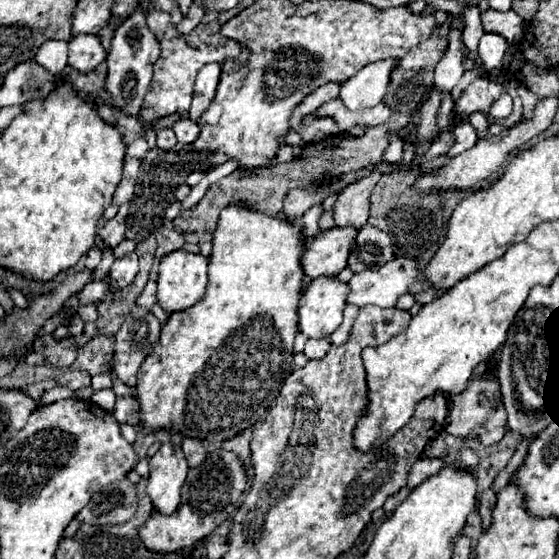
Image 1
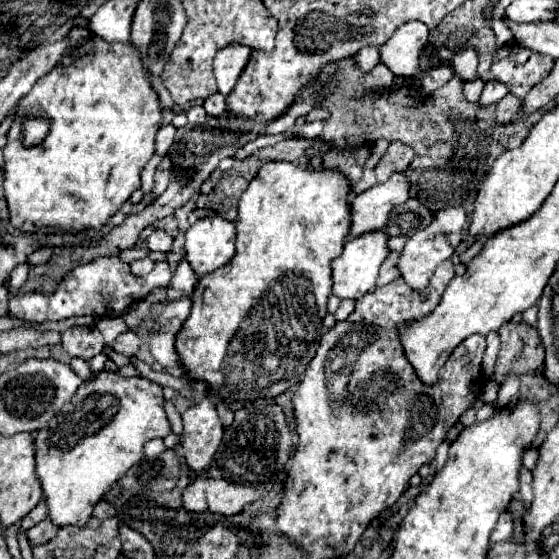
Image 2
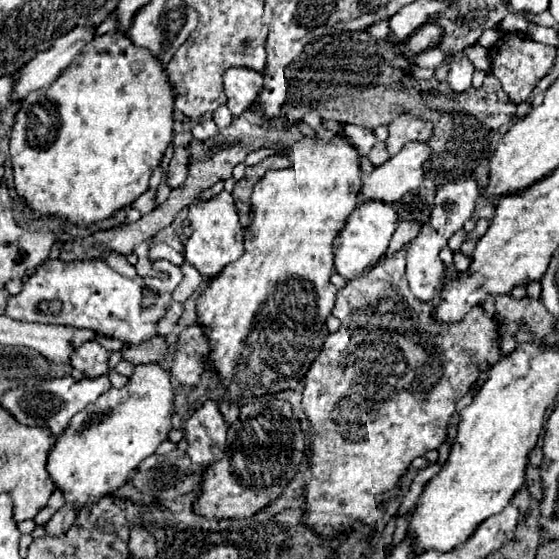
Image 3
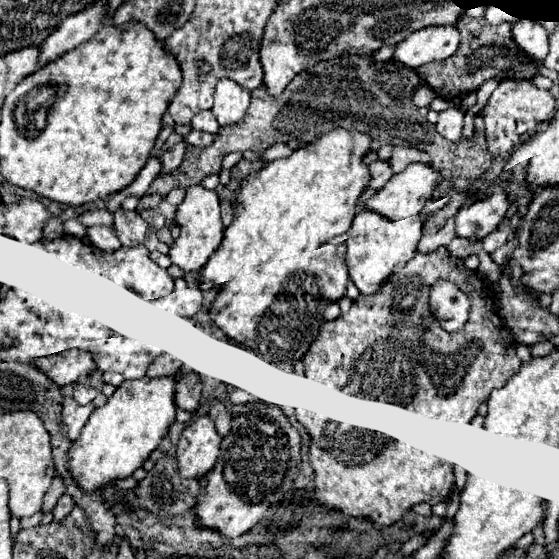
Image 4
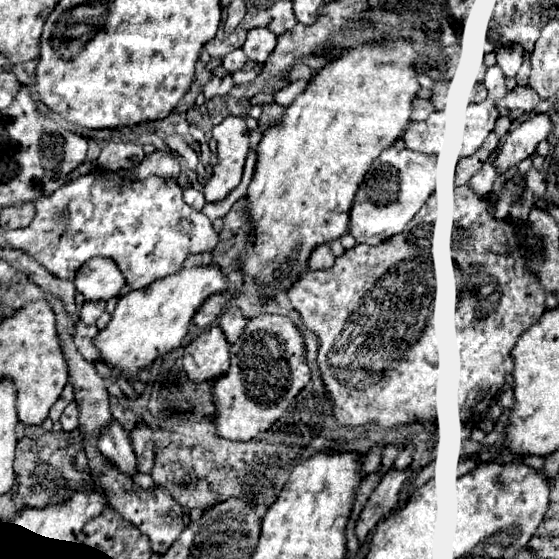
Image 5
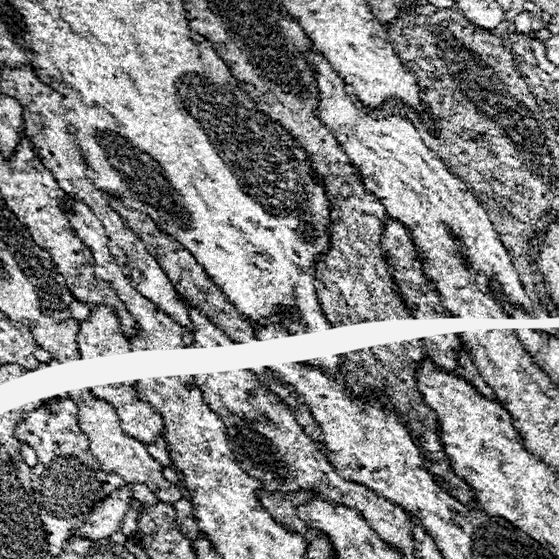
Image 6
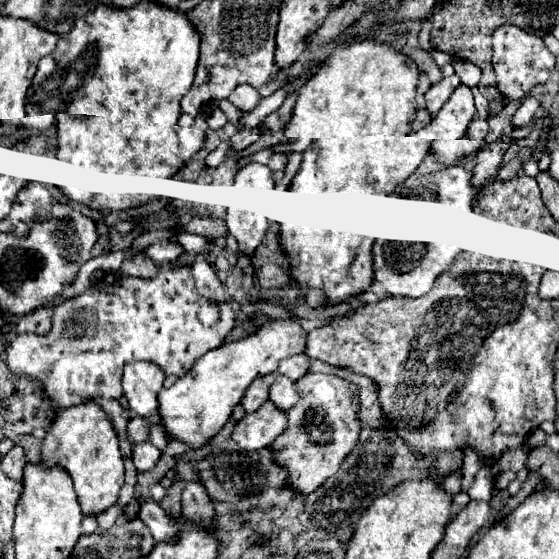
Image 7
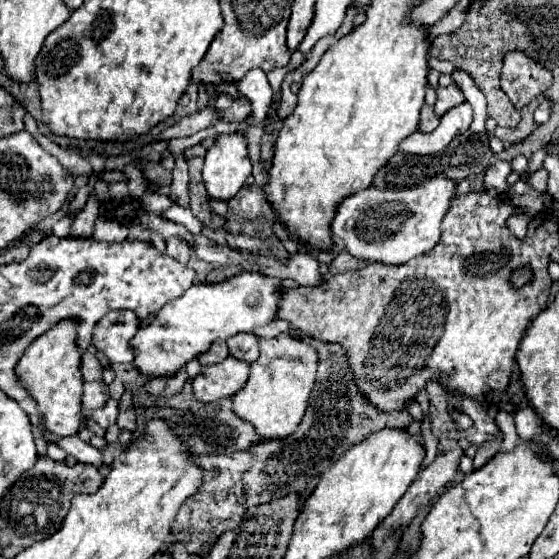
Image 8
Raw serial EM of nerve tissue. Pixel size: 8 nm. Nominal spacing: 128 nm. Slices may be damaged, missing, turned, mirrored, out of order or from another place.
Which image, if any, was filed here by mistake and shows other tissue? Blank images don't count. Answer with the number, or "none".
6

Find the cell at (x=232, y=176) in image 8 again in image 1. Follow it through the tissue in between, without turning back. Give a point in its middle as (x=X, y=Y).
(x=183, y=276)

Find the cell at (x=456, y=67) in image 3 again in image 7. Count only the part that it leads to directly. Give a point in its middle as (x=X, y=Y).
(x=445, y=129)

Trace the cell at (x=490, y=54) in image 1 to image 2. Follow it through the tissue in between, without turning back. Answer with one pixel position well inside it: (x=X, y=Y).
(x=532, y=7)

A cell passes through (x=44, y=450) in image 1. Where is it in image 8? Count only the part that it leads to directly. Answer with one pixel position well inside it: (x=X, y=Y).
(x=208, y=312)

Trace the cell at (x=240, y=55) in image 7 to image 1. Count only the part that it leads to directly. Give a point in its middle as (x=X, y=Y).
(x=169, y=93)

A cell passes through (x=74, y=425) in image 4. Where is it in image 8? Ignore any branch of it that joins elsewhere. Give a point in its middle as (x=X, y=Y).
(x=107, y=417)

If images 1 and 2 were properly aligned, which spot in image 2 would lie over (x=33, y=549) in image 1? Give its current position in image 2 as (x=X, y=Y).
(x=66, y=526)

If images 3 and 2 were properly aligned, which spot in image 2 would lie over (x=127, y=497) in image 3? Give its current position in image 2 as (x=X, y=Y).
(x=124, y=485)

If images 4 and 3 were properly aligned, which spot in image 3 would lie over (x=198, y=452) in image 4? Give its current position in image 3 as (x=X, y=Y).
(x=210, y=426)

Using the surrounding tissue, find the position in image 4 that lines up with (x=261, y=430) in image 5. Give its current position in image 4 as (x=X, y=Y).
(x=257, y=509)

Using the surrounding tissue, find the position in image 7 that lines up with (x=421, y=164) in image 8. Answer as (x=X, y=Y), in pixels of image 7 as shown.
(x=454, y=151)

